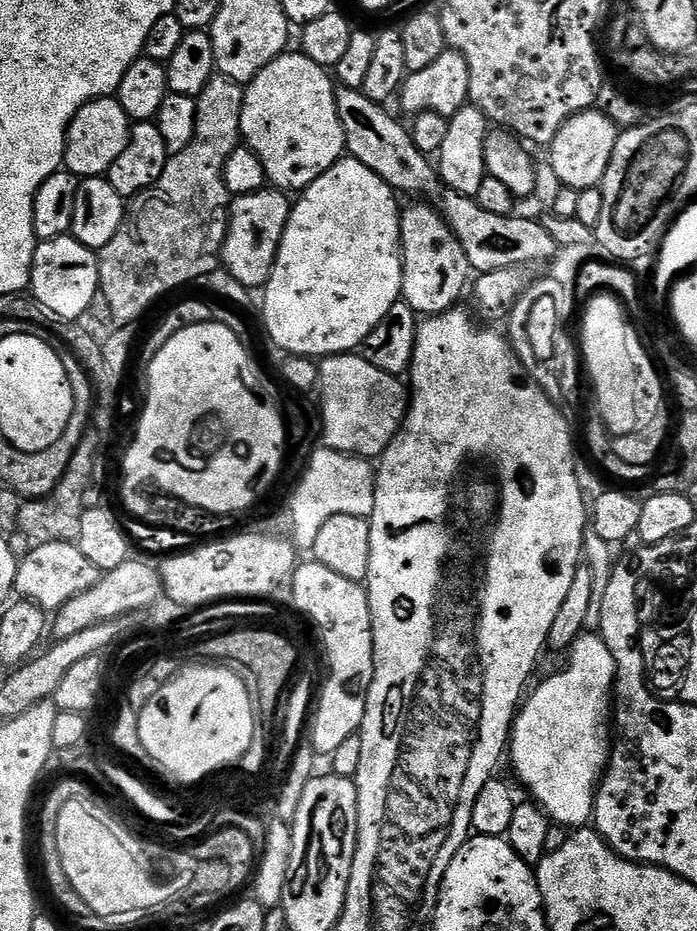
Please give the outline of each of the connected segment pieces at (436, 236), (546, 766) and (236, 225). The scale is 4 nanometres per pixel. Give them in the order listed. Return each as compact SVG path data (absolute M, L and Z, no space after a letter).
M427 203L416 204L413 208L405 207L400 217L400 255L404 258L404 273L402 274L402 290L400 291L403 303L414 309L421 317L437 316L449 312L461 303L460 295L469 287L470 267L466 251L462 242L452 233L451 226L447 223L435 207Z
M581 634L572 643L570 651L567 653L568 665L561 672L553 674L549 680L544 680L536 689L531 689L530 695L523 701L518 715L512 725L510 733L510 756L512 752L512 768L516 771L518 779L524 783L524 788L529 792L531 799L543 808L545 815L553 825L561 825L568 830L576 830L581 826L587 825L592 820L592 810L596 807L596 789L603 777L604 769L608 767L610 755L610 725L614 720L614 685L616 683L616 663L614 654L606 646L606 642L598 634Z
M265 190L237 196L231 201L232 213L228 216L228 233L224 236L222 264L249 290L263 289L272 273L290 211L290 200L284 196L287 195L280 190Z

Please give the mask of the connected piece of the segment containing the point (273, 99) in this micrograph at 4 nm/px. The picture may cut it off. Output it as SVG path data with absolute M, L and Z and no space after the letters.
M285 51L283 56L274 58L270 66L263 68L246 85L240 123L243 143L251 152L258 154L268 175L268 184L280 190L309 188L319 176L326 174L326 170L330 170L330 166L338 163L346 152L343 126L336 109L338 88L329 69L318 66L318 62L305 56L303 51L292 51Z

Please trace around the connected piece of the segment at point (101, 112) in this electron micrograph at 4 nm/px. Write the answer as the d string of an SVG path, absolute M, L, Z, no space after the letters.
M101 96L99 100L92 100L84 104L82 110L78 110L78 114L70 122L63 167L81 178L104 176L110 166L114 166L118 154L126 150L126 142L131 133L132 124L126 110L122 110L119 100L112 96Z

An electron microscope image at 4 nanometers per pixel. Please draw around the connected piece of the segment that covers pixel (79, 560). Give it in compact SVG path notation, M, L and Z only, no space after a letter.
M46 542L29 549L25 556L19 557L14 592L19 599L29 600L43 608L45 613L55 614L70 602L70 598L78 598L78 594L90 590L101 578L102 573L88 561L75 542Z

